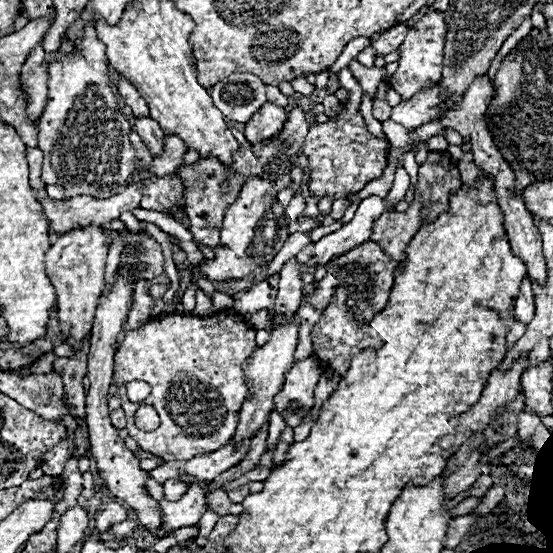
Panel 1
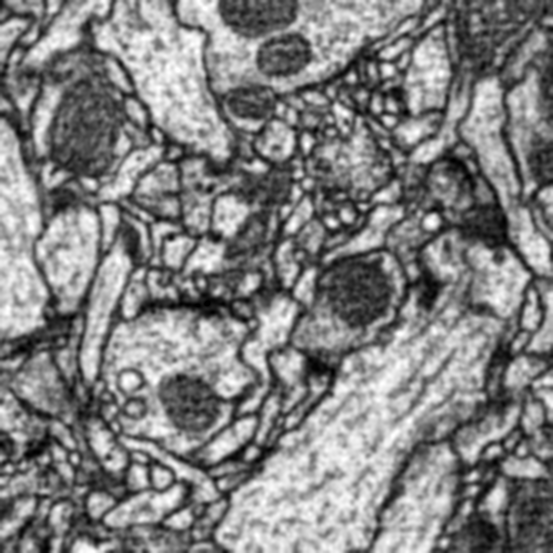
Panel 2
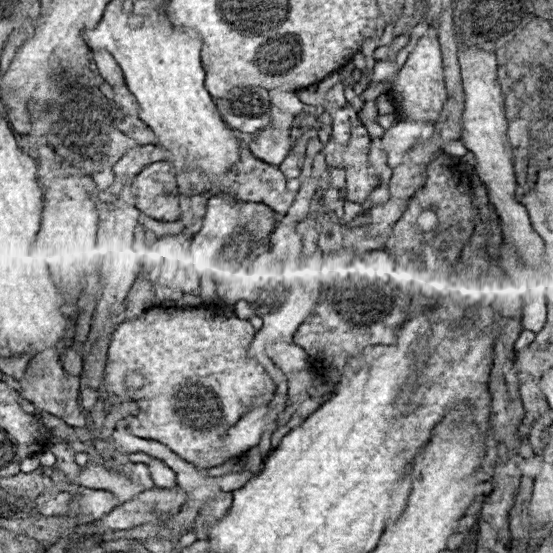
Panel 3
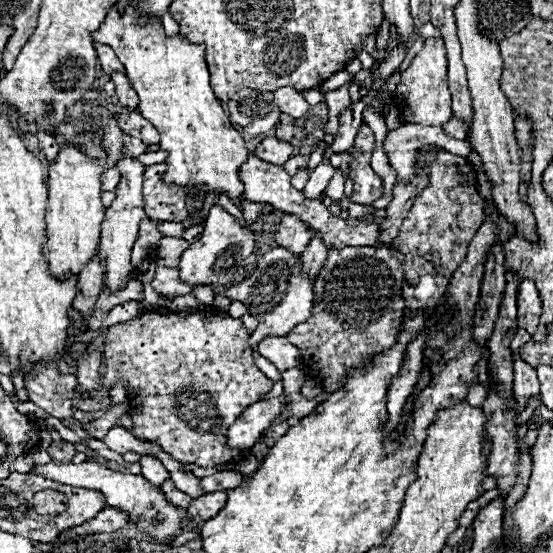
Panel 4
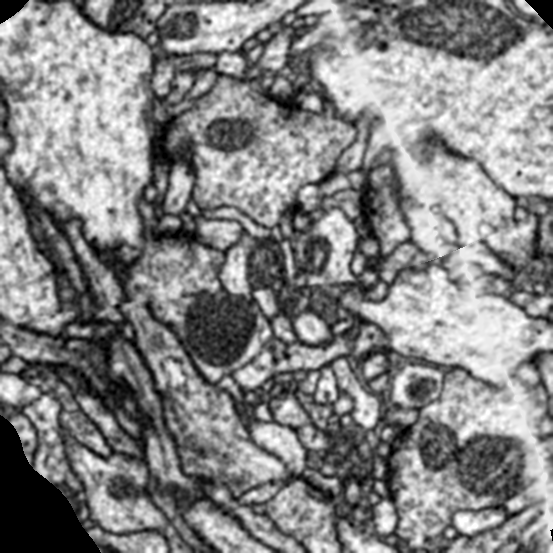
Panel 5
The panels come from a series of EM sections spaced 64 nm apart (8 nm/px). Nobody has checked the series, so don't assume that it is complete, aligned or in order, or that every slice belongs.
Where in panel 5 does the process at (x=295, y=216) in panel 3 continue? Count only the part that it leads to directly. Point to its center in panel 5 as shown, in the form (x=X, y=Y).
(x=327, y=391)

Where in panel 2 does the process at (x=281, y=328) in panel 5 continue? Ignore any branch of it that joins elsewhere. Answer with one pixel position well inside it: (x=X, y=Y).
(x=304, y=291)

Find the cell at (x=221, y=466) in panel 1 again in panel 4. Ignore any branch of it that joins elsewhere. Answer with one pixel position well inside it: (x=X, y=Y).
(x=257, y=419)

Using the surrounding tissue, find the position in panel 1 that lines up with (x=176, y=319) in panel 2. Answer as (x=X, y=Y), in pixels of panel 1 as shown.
(x=184, y=329)

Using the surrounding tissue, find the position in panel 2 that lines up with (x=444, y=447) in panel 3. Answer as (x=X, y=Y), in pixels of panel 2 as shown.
(x=439, y=447)

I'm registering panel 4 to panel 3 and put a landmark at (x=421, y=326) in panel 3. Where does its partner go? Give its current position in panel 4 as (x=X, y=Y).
(x=416, y=326)

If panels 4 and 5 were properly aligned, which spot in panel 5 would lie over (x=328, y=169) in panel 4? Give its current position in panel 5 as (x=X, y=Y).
(x=325, y=393)

